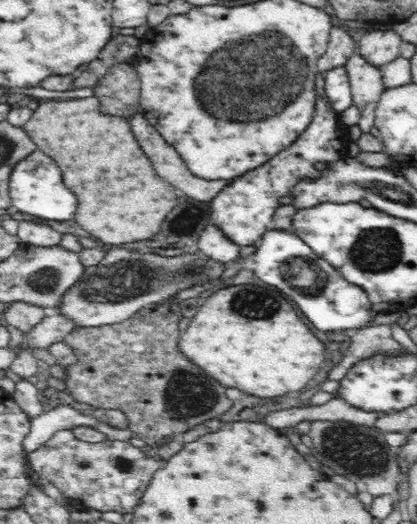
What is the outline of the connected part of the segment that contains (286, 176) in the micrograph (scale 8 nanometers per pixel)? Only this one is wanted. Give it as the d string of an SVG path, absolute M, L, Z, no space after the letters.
M321 93L315 95L315 101L317 105L311 123L308 123L307 129L304 129L289 147L279 151L267 163L234 178L211 200L213 224L239 247L256 245L263 234L271 228L273 213L275 209L279 209L281 197L291 195L292 190L301 181L321 178L317 171L313 171L313 167L321 166L321 163L335 165L336 162L345 161L351 139L347 137L347 141L337 141L339 133L345 133L345 127L339 125L337 113L333 111L333 106L323 99Z

